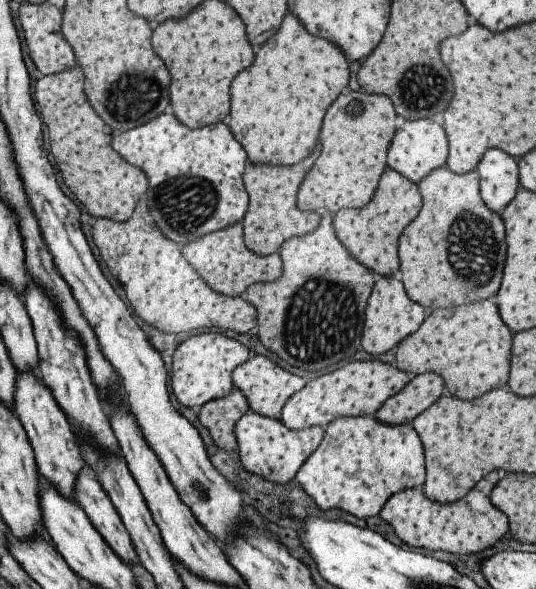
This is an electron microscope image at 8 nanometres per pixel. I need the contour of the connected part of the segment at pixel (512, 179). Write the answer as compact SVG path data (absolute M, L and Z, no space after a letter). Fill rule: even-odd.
M488 149L474 170L479 178L479 193L484 205L498 213L519 189L516 159L498 149Z

